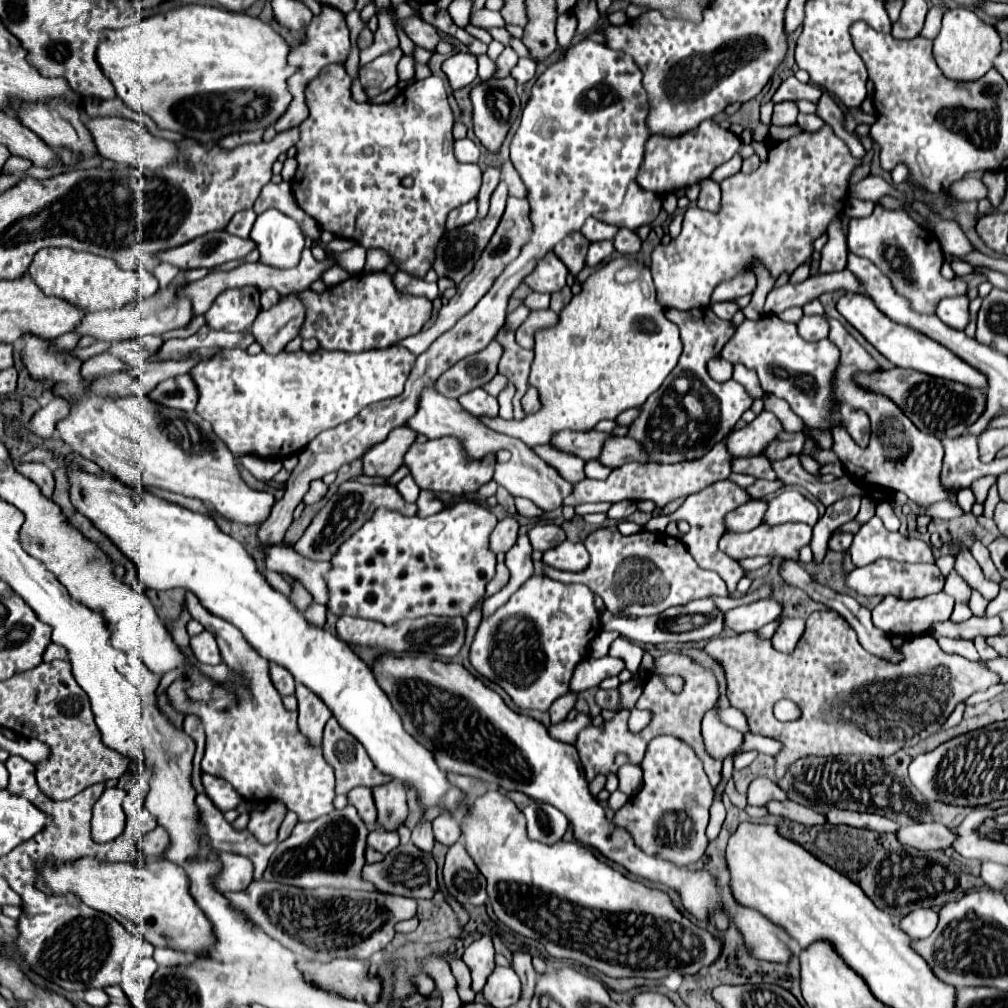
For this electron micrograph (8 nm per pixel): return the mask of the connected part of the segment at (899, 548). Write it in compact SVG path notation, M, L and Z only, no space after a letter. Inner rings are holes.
M871 518L853 538L849 548L855 566L867 566L879 558L897 562L933 562L933 548L919 539L889 532L879 518Z

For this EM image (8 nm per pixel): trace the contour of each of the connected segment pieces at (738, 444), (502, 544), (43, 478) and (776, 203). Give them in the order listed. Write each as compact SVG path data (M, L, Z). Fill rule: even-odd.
M761 412L751 424L747 424L743 430L733 430L727 434L725 444L727 452L731 452L733 458L741 456L757 456L763 452L763 448L777 438L777 434L783 432L781 422L773 412Z
M505 518L499 522L499 526L495 526L495 530L491 532L491 550L495 554L505 554L517 540L517 530L519 530L519 524L515 518Z
M21 462L21 464L17 464L17 470L19 470L19 474L23 474L25 478L33 480L33 482L39 486L39 490L41 490L41 494L43 494L45 498L49 498L49 496L53 494L53 490L55 490L55 478L53 478L53 472L51 472L45 464Z
M827 124L819 128L819 132L799 132L797 136L775 142L767 154L767 160L761 160L755 172L737 172L735 176L721 182L723 204L719 212L701 212L697 206L689 206L679 236L667 246L655 246L649 268L659 304L665 310L705 308L709 306L711 292L717 284L739 272L751 270L755 260L761 262L773 278L779 278L785 272L793 274L793 270L813 254L813 242L827 232L831 220L845 208L843 198L847 198L849 178L859 164L861 160L851 156L847 144L839 140L833 128Z

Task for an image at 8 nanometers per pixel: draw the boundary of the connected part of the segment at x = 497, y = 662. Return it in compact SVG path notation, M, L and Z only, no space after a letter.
M531 576L501 608L491 616L483 618L471 648L469 660L471 666L491 682L497 682L523 710L541 710L547 712L551 704L569 692L569 680L575 666L587 658L589 642L601 632L599 612L593 606L593 592L583 584L563 584L555 582L549 576Z

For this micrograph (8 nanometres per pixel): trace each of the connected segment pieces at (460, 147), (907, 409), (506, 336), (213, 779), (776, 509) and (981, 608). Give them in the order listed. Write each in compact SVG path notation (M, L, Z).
M469 138L455 140L455 158L459 162L477 162L479 146L473 140L469 140Z
M893 368L875 374L859 374L857 382L865 388L889 396L921 432L933 434L939 440L961 436L983 414L985 408L985 392L979 392L979 388L967 388L965 384L935 378L913 368Z
M505 326L497 332L495 340L503 346L503 356L501 356L501 362L499 362L499 374L509 378L509 382L513 382L515 388L517 388L517 392L513 396L514 419L522 420L527 415L523 412L521 398L529 387L528 377L533 352L525 350L525 348L519 348L519 344L515 342L515 332L505 330Z
M203 774L203 786L205 786L205 792L207 796L213 800L213 804L221 810L221 812L227 812L227 810L235 810L239 806L239 800L243 800L239 796L239 792L235 792L235 788L231 784L227 784L225 780L217 778L217 776L209 776L209 774Z
M783 490L767 500L767 512L763 524L777 526L785 522L803 522L815 526L819 518L817 506L797 490Z
M972 590L969 607L971 608L974 616L983 617L988 603L989 601L983 598L979 592Z

